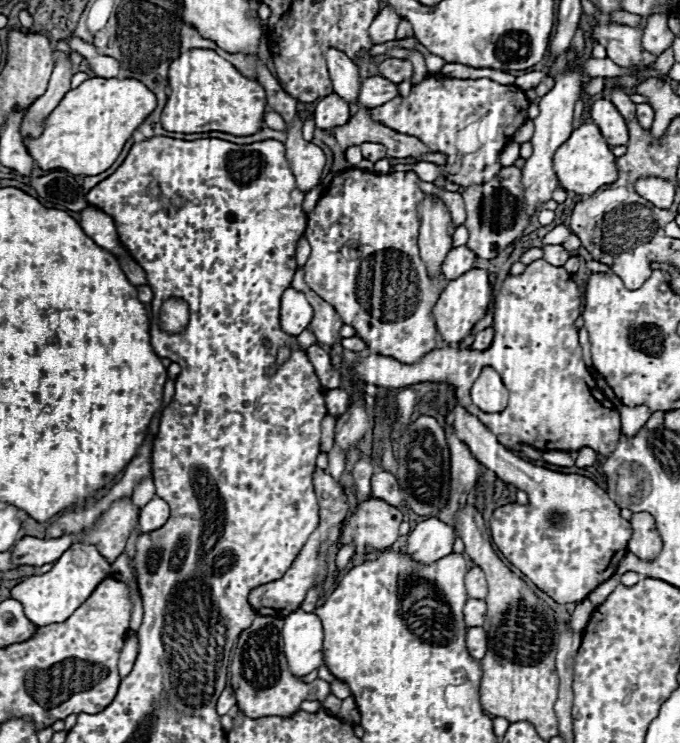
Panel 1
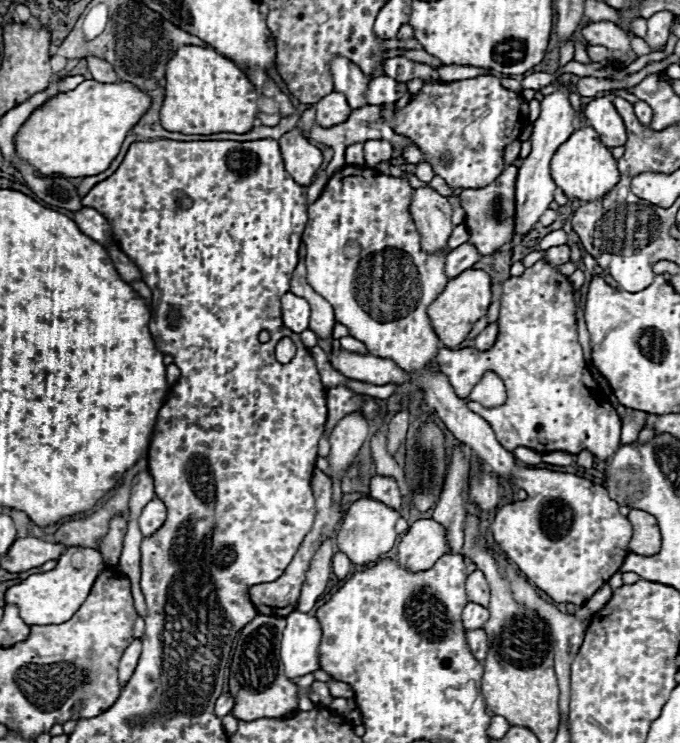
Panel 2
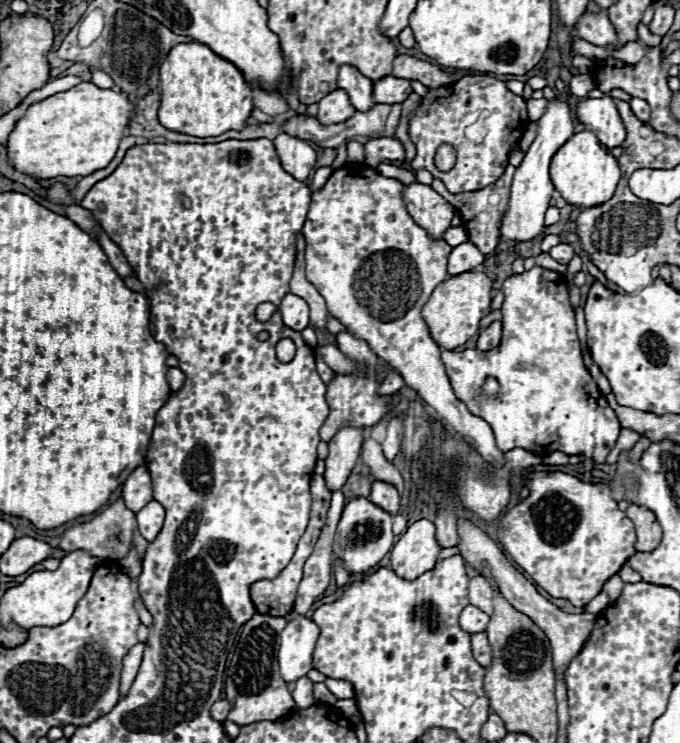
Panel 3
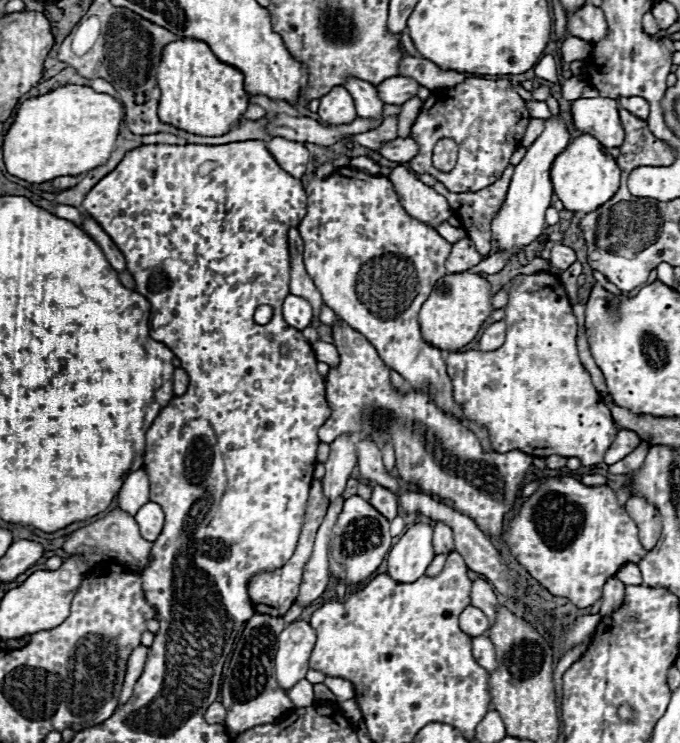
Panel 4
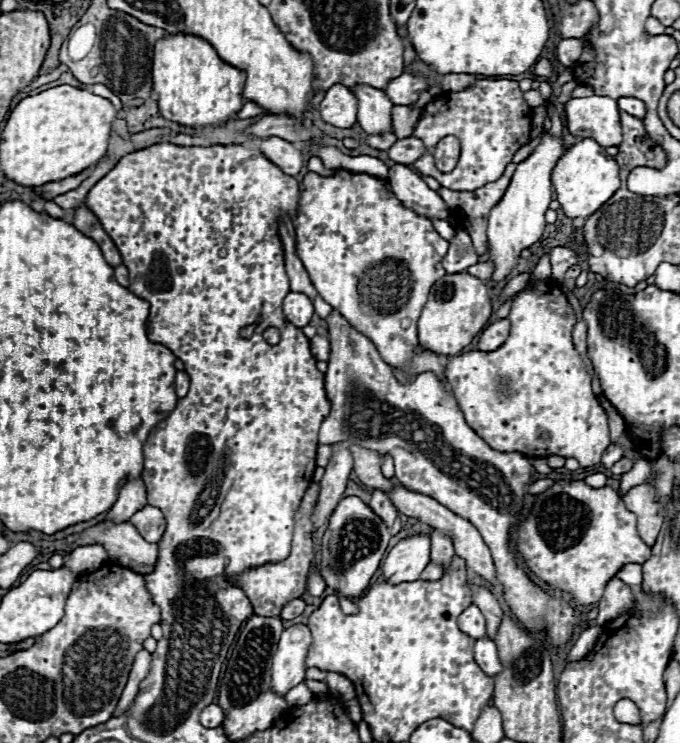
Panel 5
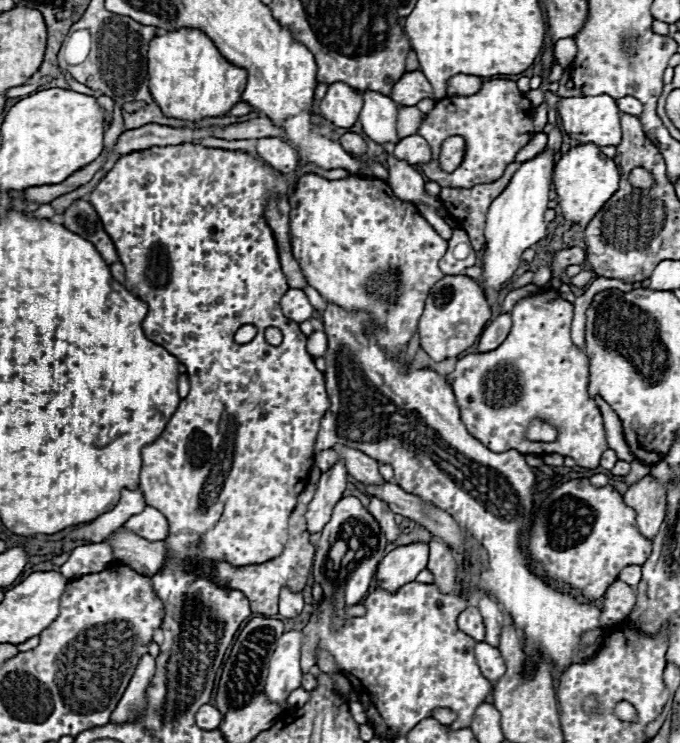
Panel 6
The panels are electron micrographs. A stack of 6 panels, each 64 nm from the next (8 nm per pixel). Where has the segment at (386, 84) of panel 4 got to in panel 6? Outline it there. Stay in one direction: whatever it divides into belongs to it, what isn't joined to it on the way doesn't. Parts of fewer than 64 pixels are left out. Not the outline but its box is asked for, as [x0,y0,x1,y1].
[392,72,434,106]

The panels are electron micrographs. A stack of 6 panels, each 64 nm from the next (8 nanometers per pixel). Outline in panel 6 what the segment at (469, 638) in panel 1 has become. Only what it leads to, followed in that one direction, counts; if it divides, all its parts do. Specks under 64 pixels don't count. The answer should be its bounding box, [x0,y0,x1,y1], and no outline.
[476,642,506,684]

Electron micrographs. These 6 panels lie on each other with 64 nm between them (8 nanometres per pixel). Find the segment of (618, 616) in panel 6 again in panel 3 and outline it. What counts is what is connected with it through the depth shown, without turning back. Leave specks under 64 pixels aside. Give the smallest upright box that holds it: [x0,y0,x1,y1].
[602,574,624,606]

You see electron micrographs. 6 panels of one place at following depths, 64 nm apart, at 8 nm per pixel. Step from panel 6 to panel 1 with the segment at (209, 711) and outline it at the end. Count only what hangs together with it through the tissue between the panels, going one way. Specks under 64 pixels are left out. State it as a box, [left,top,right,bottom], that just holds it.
[216,688,236,716]

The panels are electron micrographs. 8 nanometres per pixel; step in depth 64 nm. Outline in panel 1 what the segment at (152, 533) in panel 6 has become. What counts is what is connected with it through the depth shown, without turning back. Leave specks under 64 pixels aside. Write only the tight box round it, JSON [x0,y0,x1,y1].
[140,498,170,532]

